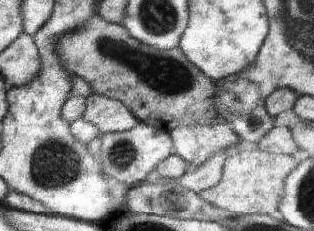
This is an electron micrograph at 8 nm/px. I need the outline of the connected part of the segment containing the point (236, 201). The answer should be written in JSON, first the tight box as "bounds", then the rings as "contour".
{"bounds":[199,147,297,215],"contour":[[[258,147],[239,151],[226,158],[220,182],[199,195],[202,200],[236,215],[270,215],[278,210],[284,194],[284,180],[297,164],[292,155],[268,154]]]}

